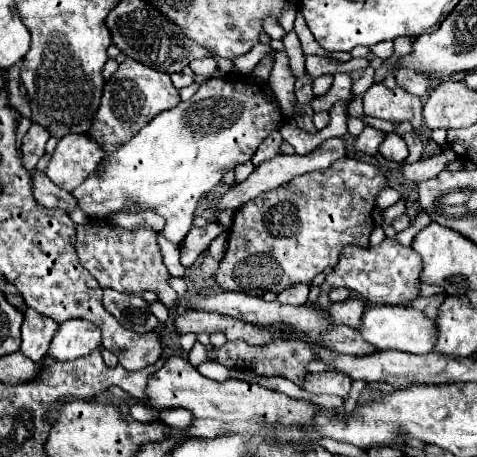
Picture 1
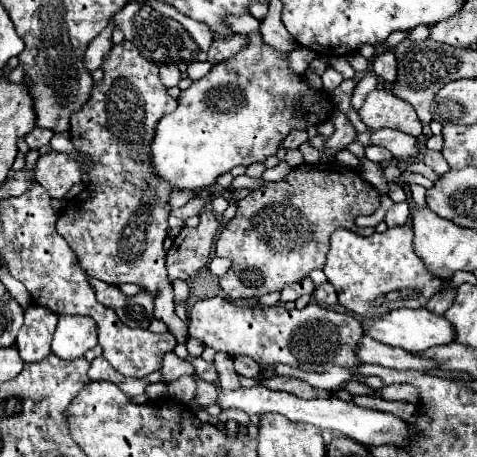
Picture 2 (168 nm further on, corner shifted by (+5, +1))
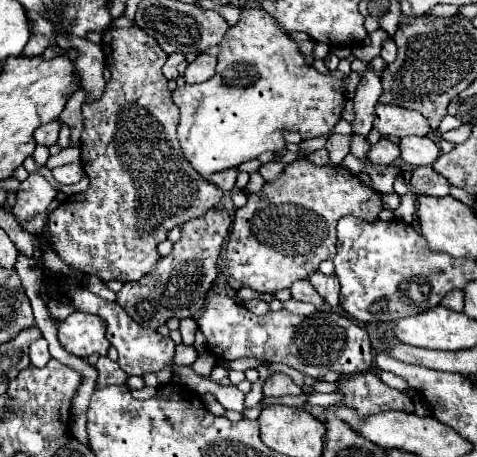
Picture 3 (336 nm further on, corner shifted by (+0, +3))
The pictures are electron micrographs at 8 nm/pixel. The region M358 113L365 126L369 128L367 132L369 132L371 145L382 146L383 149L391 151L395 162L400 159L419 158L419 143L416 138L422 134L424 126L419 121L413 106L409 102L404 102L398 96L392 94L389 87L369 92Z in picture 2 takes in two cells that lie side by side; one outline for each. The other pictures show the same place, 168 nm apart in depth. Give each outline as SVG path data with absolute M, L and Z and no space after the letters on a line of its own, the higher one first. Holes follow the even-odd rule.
M389 87L369 92L358 113L369 129L392 128L416 138L424 129L413 106L392 94Z
M392 128L368 129L371 145L382 146L392 152L395 162L400 159L419 158L419 143L416 137Z

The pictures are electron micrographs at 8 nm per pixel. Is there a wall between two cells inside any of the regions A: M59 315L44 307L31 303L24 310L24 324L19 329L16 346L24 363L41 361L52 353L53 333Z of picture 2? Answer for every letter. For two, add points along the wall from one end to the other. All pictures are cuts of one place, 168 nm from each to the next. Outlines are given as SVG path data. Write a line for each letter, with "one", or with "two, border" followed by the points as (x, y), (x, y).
A: one

